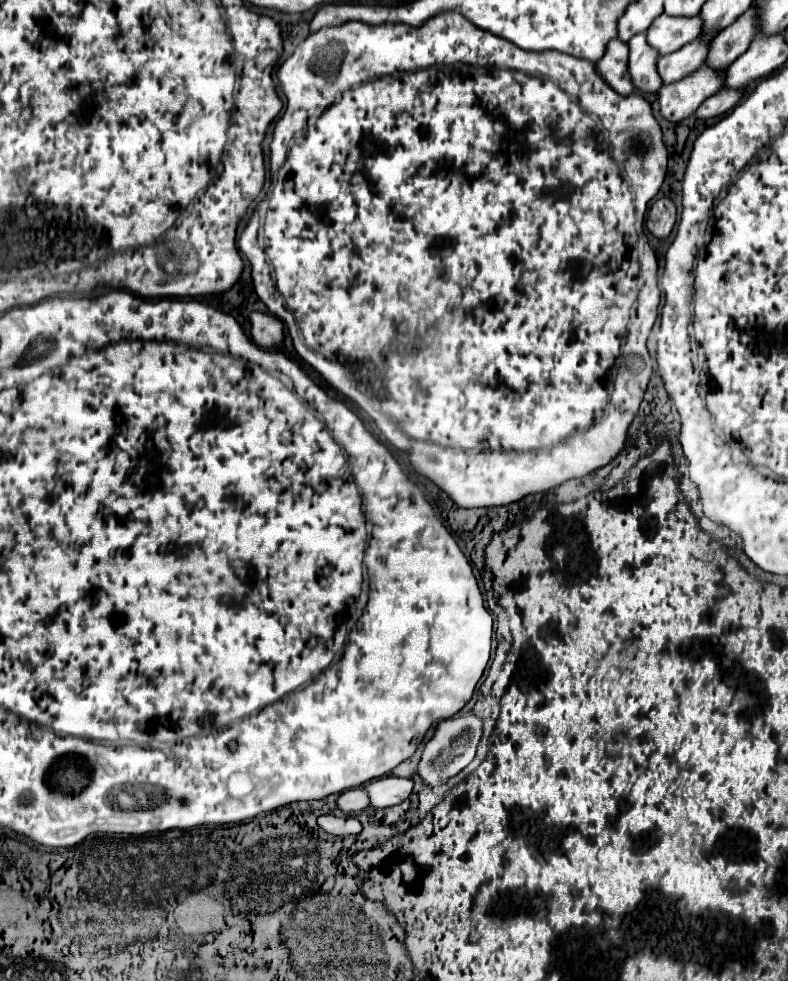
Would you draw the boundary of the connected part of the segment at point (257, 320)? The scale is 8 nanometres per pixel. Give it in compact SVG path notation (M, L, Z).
M251 312L249 322L251 322L251 338L255 340L255 344L269 348L283 340L283 322L273 314Z

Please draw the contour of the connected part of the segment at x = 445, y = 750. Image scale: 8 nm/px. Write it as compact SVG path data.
M473 714L457 716L457 718L449 718L449 720L439 722L435 726L431 738L427 740L423 756L417 764L417 774L423 780L423 784L431 788L431 786L443 784L449 778L453 778L455 774L459 774L473 760L479 738L481 738L481 720L475 718Z

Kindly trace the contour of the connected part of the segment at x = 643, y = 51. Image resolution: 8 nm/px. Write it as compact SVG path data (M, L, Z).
M645 34L633 36L629 42L629 76L633 80L633 86L641 92L655 94L663 84L657 74L657 52L647 44Z

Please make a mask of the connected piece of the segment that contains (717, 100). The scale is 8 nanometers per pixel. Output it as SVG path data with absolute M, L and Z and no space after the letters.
M719 90L717 94L709 96L697 110L695 110L695 118L699 120L707 120L707 118L715 118L715 116L721 116L725 114L727 110L731 110L739 98L743 96L743 92L739 90Z

